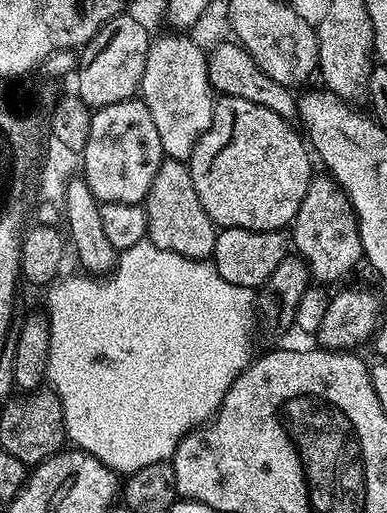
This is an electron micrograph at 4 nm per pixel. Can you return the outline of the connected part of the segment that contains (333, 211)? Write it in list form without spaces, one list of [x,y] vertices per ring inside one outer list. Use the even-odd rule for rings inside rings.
[[[315,176],[309,181],[307,196],[299,204],[299,212],[293,218],[291,246],[309,263],[309,273],[318,283],[337,282],[353,265],[362,261],[361,237],[357,227],[357,213],[345,191],[331,176]]]

